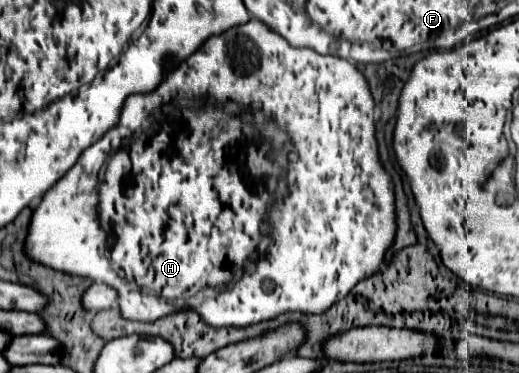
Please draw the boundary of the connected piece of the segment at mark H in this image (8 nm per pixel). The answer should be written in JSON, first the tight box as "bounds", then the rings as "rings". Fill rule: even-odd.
{"bounds":[28,33,398,327],"rings":[[[220,33],[218,37],[212,37],[212,39],[204,41],[204,43],[196,49],[196,55],[194,55],[194,57],[196,57],[196,63],[194,63],[194,65],[188,65],[188,59],[184,59],[184,63],[176,63],[176,67],[172,67],[172,63],[168,63],[168,75],[164,75],[164,79],[160,81],[160,87],[156,87],[156,91],[152,91],[152,93],[148,93],[148,95],[130,95],[130,97],[124,101],[124,107],[122,107],[122,111],[120,111],[120,123],[118,123],[118,127],[106,131],[106,133],[100,137],[100,141],[96,141],[92,147],[88,147],[88,149],[80,155],[78,163],[76,163],[76,165],[74,165],[74,167],[72,167],[72,169],[70,169],[70,171],[68,171],[68,173],[66,173],[66,175],[64,175],[64,177],[62,177],[62,179],[60,179],[60,181],[58,181],[58,183],[56,183],[56,185],[44,195],[44,197],[42,197],[42,201],[38,203],[38,207],[32,211],[32,227],[28,227],[28,259],[36,261],[36,263],[44,263],[46,267],[52,267],[54,271],[64,271],[64,273],[68,273],[68,275],[86,277],[86,279],[92,279],[92,281],[96,281],[96,283],[106,283],[106,285],[110,285],[112,289],[116,289],[116,293],[118,293],[118,309],[120,309],[122,317],[128,319],[128,321],[154,323],[154,319],[162,319],[164,315],[176,313],[178,307],[174,307],[172,303],[180,303],[180,297],[184,297],[184,299],[192,299],[192,297],[196,297],[196,295],[200,295],[200,293],[204,293],[204,291],[220,291],[220,293],[216,293],[214,297],[204,299],[204,303],[196,307],[196,311],[200,313],[200,317],[202,317],[210,327],[224,327],[224,325],[226,325],[226,327],[250,327],[250,325],[256,325],[256,323],[262,323],[262,321],[270,321],[270,319],[276,319],[278,315],[292,313],[292,311],[298,311],[298,313],[304,313],[304,315],[322,315],[324,311],[328,311],[328,307],[332,307],[332,303],[344,299],[344,295],[348,295],[348,291],[352,291],[352,287],[356,287],[356,283],[360,283],[362,279],[366,279],[366,277],[374,275],[376,271],[380,271],[382,261],[384,261],[384,255],[386,255],[388,249],[392,247],[394,237],[396,237],[396,229],[398,229],[398,223],[396,223],[396,205],[394,205],[394,185],[392,185],[392,179],[390,179],[388,171],[384,169],[384,165],[382,165],[382,161],[380,161],[380,153],[378,153],[376,127],[374,127],[374,99],[372,99],[372,91],[370,91],[370,87],[368,87],[368,79],[364,79],[364,73],[362,73],[354,63],[350,63],[350,61],[346,61],[346,59],[340,59],[340,57],[332,57],[332,55],[320,55],[320,53],[308,49],[308,47],[304,49],[304,47],[292,47],[292,45],[258,45],[258,33]],[[202,93],[210,93],[210,95],[232,95],[232,99],[236,102],[239,110],[246,110],[247,108],[252,108],[252,110],[261,109],[266,117],[274,117],[274,119],[278,119],[280,127],[290,135],[290,145],[288,145],[288,149],[290,149],[288,183],[290,183],[290,187],[292,187],[292,195],[290,195],[284,203],[276,203],[276,207],[272,207],[272,211],[264,211],[264,207],[268,207],[268,203],[272,203],[272,199],[276,199],[276,195],[280,195],[280,175],[284,173],[284,163],[288,163],[288,157],[286,157],[286,155],[288,155],[288,151],[286,151],[288,137],[276,127],[276,121],[272,121],[272,119],[260,119],[260,115],[256,115],[255,119],[255,115],[252,112],[238,113],[237,115],[231,116],[221,107],[200,107],[200,109],[198,109],[197,106],[191,106],[192,104],[197,103],[197,100],[200,101],[203,96]],[[170,102],[175,102],[173,105],[177,105],[180,109],[191,106],[190,110],[184,109],[183,111],[187,113],[187,115],[184,115],[184,119],[187,119],[188,127],[192,127],[192,135],[188,135],[188,131],[184,131],[184,127],[160,127],[160,123],[153,123],[153,121],[161,122],[164,119],[171,117],[171,115],[173,115],[175,119],[178,117],[174,108],[161,108],[162,104]],[[106,159],[108,159],[108,165],[106,165],[106,171],[104,171],[104,175],[102,175],[102,179],[100,179],[100,187],[98,187],[98,177],[100,177],[100,171],[102,171]],[[104,233],[106,233],[106,247],[108,247],[110,265],[108,265],[108,259],[106,259]]]}

